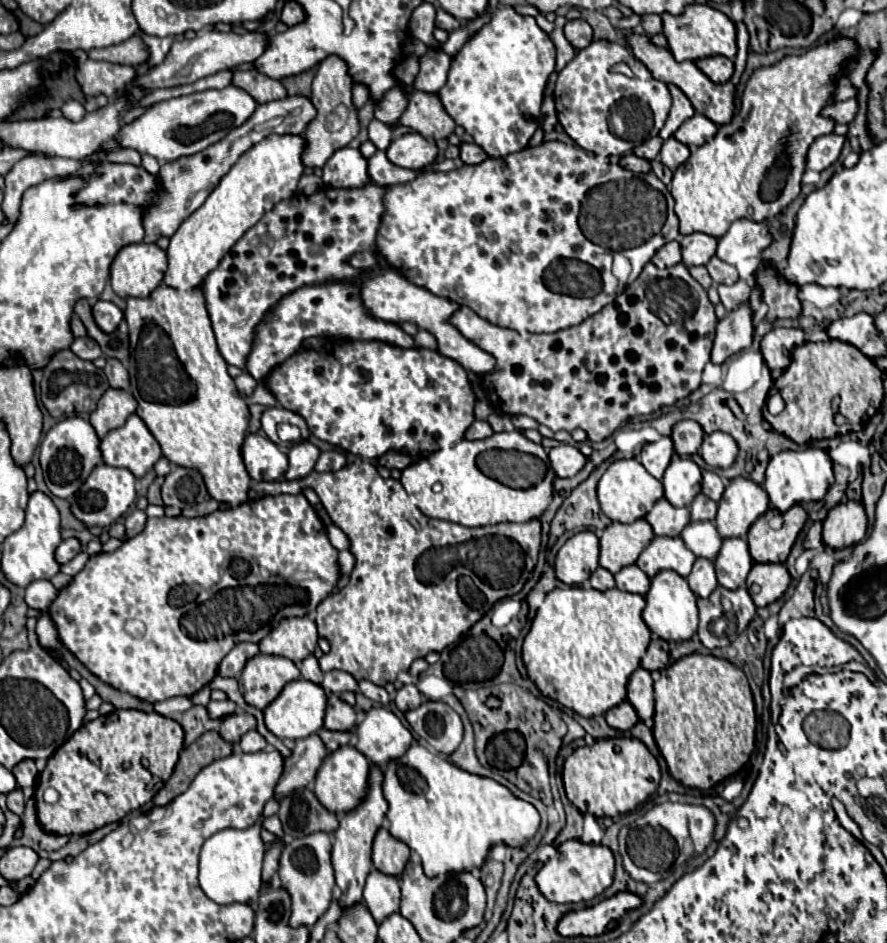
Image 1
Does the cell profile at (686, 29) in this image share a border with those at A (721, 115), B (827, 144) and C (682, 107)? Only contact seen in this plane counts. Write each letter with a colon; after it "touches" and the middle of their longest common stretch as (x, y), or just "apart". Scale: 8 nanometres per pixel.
A: touches (676, 59)
B: apart
C: apart

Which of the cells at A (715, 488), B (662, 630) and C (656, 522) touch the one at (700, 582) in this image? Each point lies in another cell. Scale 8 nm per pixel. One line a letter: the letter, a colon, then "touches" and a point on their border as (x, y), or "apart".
A: apart
B: touches (690, 587)
C: apart

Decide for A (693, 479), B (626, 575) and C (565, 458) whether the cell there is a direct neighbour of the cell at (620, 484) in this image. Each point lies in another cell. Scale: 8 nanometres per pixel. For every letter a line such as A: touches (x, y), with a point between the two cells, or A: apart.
A: touches (663, 487)
B: apart
C: apart

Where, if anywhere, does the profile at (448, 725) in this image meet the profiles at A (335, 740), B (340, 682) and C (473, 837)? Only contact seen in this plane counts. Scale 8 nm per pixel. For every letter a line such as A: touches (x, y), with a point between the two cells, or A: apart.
A: apart
B: apart
C: touches (436, 751)

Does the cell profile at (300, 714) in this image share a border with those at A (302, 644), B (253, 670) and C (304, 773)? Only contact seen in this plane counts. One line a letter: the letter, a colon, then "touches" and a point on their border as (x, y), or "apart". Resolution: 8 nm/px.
A: apart
B: touches (279, 692)
C: touches (305, 737)

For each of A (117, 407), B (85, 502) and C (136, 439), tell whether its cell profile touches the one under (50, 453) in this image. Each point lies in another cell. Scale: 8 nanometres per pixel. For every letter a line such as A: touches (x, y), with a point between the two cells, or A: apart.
A: touches (93, 427)
B: touches (85, 480)
C: touches (99, 450)

